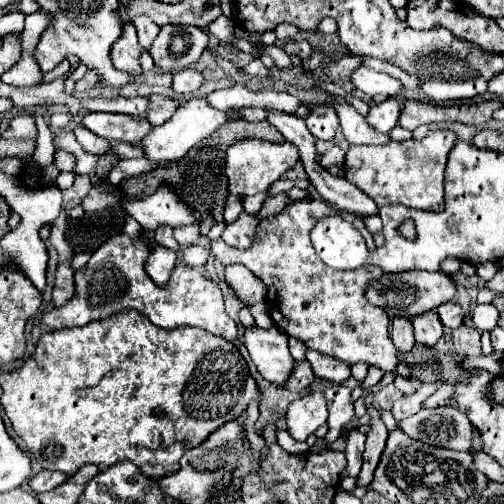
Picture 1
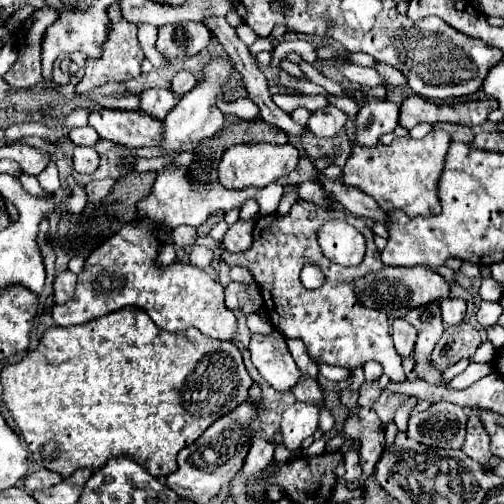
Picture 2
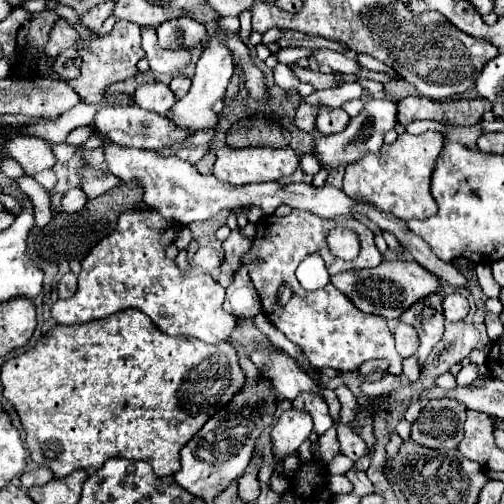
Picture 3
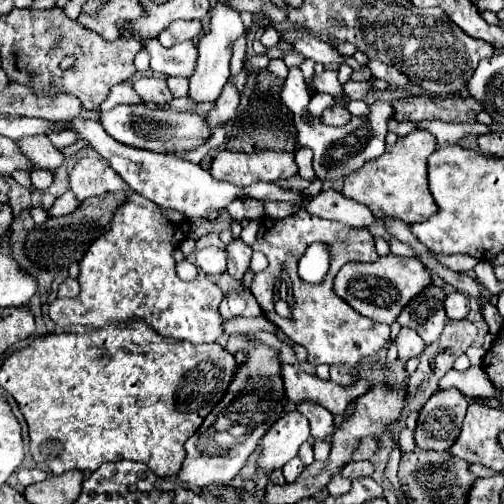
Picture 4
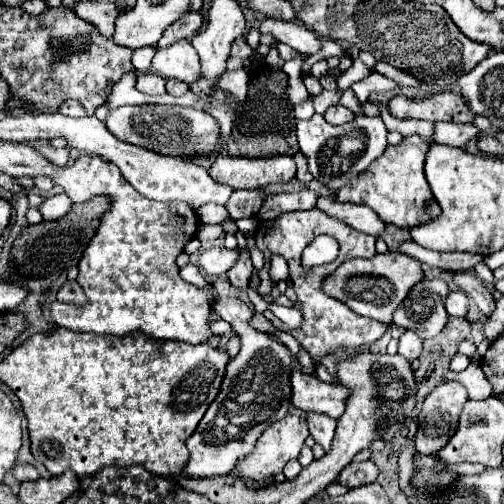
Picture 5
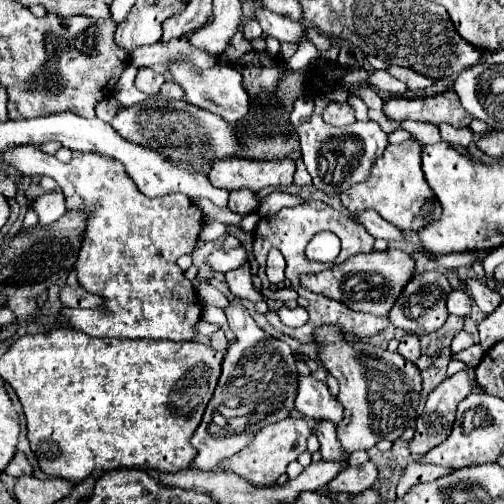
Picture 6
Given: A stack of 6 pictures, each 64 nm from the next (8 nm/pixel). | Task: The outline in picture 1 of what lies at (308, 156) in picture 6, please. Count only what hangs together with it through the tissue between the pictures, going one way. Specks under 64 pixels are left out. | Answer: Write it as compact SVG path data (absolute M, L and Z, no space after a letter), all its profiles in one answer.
M388 98L380 104L374 104L366 116L366 122L376 130L376 132L384 132L388 134L396 124L398 124L398 116L400 116L400 102L396 98Z

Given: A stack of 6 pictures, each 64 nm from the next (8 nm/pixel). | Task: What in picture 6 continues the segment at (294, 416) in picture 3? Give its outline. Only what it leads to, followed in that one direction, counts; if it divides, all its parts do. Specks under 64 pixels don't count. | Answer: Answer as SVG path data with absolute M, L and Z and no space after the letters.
M294 416L284 418L276 424L270 424L268 428L262 428L256 434L256 438L252 440L252 444L248 448L244 448L244 452L232 456L232 460L228 460L228 464L224 464L222 470L236 472L238 476L242 476L244 480L248 480L256 486L274 484L276 478L286 472L286 466L306 450L306 440L310 434L312 434L312 430L304 418L294 418Z

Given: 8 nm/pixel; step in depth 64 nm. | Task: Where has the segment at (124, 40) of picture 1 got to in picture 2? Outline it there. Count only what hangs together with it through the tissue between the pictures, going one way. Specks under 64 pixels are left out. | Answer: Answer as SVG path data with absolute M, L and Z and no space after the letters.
M115 2L110 5L108 10L108 17L112 22L112 36L108 38L108 44L104 44L104 52L100 60L88 60L86 62L86 72L84 78L80 80L80 84L76 84L76 92L84 94L90 92L96 86L102 86L110 80L118 80L118 82L126 82L132 78L138 78L142 74L142 60L144 60L144 52L138 44L137 25L132 22L126 22L122 18L119 3Z

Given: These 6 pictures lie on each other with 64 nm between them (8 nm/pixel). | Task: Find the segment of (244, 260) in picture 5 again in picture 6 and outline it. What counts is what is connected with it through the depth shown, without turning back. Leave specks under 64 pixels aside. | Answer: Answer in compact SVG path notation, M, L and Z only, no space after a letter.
M244 262L240 268L234 268L226 274L226 282L232 290L234 296L238 298L248 298L252 302L262 300L262 294L252 288L252 278L250 278L250 262Z

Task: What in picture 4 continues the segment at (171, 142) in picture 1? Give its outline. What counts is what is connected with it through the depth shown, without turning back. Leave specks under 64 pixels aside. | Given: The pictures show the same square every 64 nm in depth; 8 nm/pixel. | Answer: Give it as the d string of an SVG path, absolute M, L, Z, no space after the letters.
M218 2L210 12L210 32L198 38L198 62L196 70L190 76L190 94L188 98L192 102L216 102L222 94L224 84L230 78L230 58L232 58L232 42L244 34L244 26L240 20L240 14Z

